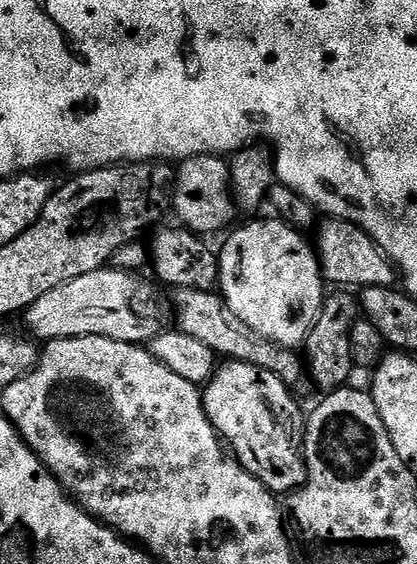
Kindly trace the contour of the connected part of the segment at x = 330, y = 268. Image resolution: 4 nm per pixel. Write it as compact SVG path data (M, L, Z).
M327 217L318 224L319 236L313 239L313 246L323 269L323 278L339 289L362 289L364 287L393 287L397 283L397 268L384 255L381 248L355 223Z

